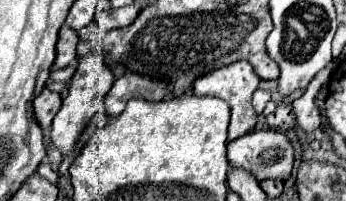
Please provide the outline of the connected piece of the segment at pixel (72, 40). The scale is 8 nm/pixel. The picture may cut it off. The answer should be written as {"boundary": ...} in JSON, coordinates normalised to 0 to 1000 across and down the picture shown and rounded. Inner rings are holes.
{"boundary":[[[182,129],[171,159],[171,209],[165,209],[165,289],[153,308],[153,338],[188,338],[223,289],[223,159],[205,149],[199,129]]]}

